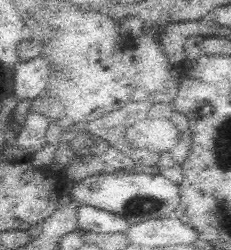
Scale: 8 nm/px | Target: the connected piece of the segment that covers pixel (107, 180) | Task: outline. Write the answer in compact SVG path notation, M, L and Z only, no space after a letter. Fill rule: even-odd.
M106 170L85 177L71 187L70 195L79 204L122 216L130 224L139 224L145 220L170 218L180 200L178 177L170 171L137 174L125 170Z

